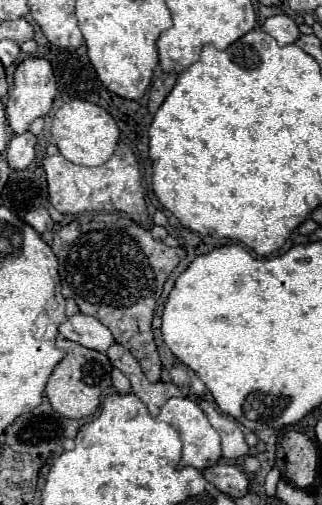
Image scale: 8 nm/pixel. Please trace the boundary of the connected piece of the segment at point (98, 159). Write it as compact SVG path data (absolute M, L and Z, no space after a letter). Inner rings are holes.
M59 93L49 114L41 118L44 119L44 127L41 133L36 136L38 144L43 136L53 136L59 152L69 162L79 164L79 166L101 166L101 164L105 164L111 158L120 137L120 130L117 128L115 120L103 108L99 108L87 100L63 102L59 98Z

